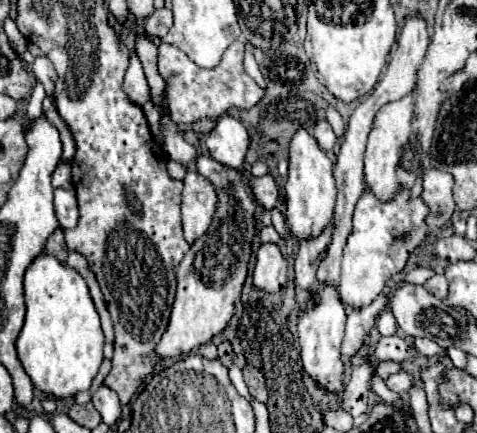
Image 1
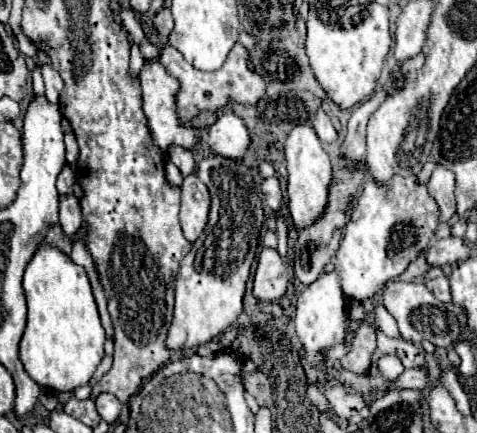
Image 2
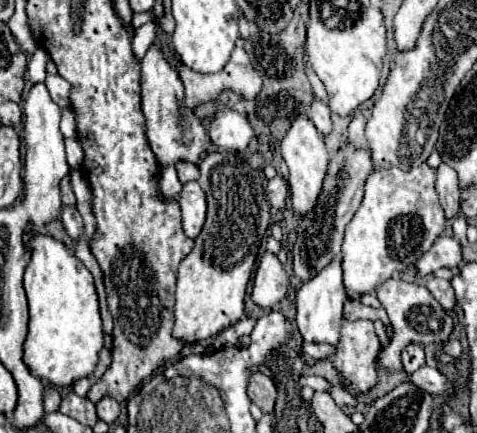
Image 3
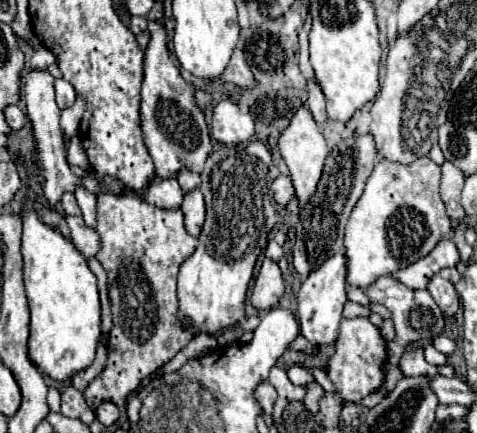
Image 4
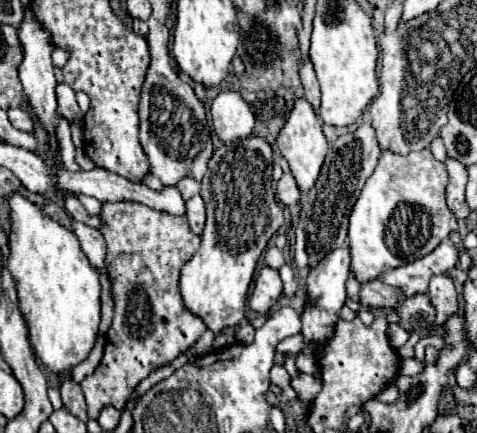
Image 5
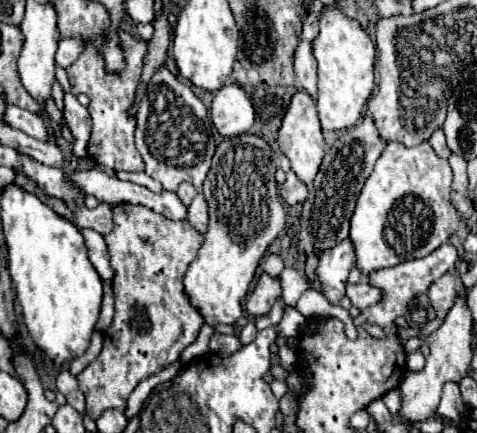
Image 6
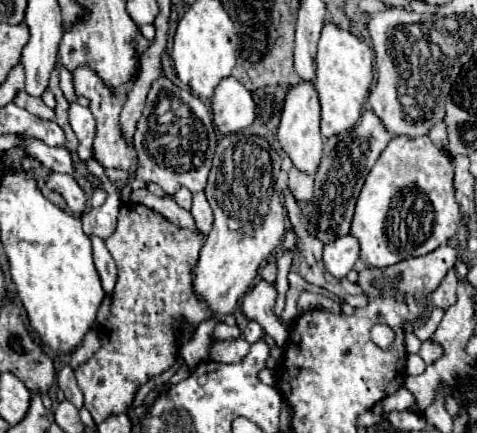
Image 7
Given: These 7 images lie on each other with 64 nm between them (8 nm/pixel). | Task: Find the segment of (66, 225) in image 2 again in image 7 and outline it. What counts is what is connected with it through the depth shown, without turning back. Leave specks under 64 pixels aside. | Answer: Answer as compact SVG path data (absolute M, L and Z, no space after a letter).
M96 236L90 238L92 240L92 250L94 250L94 264L96 264L96 270L100 274L100 280L102 280L102 288L106 292L106 296L110 296L114 292L114 284L116 284L116 264L110 256L110 252L106 250L104 242Z

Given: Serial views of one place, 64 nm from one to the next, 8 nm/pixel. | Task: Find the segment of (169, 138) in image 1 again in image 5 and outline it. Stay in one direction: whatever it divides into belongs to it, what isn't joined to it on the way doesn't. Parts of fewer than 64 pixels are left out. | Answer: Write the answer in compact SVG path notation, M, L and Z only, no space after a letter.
M184 178L184 180L178 182L178 190L180 190L184 200L190 200L192 196L196 196L200 192L200 184L196 180L192 180L192 178Z

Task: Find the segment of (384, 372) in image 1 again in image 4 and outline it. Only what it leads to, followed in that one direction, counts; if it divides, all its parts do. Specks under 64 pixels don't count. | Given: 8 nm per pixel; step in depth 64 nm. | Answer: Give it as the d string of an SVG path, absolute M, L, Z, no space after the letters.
M382 276L380 280L376 280L368 288L364 288L364 292L370 298L370 302L378 302L392 312L392 320L396 326L396 340L388 344L388 362L394 366L398 366L398 360L404 354L404 346L408 342L412 342L412 340L430 342L444 328L444 316L442 316L440 308L436 306L436 302L432 300L428 290L410 290L404 284L392 280L390 276Z

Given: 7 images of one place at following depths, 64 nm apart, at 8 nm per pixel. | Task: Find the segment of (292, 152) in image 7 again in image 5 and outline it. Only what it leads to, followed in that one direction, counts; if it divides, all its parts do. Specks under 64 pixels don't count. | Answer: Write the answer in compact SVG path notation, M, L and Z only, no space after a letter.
M298 98L294 102L294 108L292 108L284 128L278 134L276 144L278 144L280 152L282 152L282 156L288 160L290 172L294 174L300 190L308 192L312 188L312 184L316 182L318 174L320 174L324 156L326 156L326 150L328 150L328 142L326 142L326 138L322 134L322 126L320 126L320 122L316 118L314 108L312 108L312 104L306 98Z

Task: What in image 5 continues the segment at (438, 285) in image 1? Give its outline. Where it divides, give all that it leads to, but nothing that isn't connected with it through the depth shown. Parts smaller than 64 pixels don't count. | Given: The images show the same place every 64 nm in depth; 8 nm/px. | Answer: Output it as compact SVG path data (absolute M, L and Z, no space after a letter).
M440 274L430 280L428 296L432 306L436 308L436 322L432 326L432 330L436 330L458 310L458 292L452 278L448 278L446 274Z

